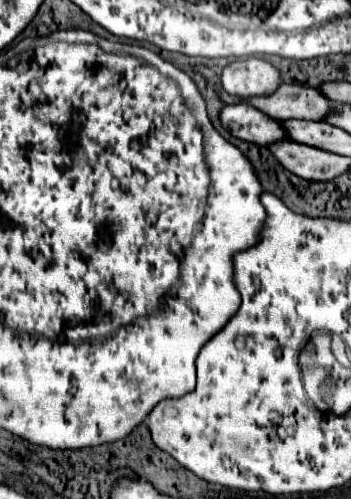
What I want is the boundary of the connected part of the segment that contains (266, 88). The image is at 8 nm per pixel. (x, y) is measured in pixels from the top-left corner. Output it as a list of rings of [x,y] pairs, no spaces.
[[[248,57],[230,63],[222,73],[222,87],[228,95],[250,99],[256,95],[270,95],[282,83],[280,71],[264,59]]]

